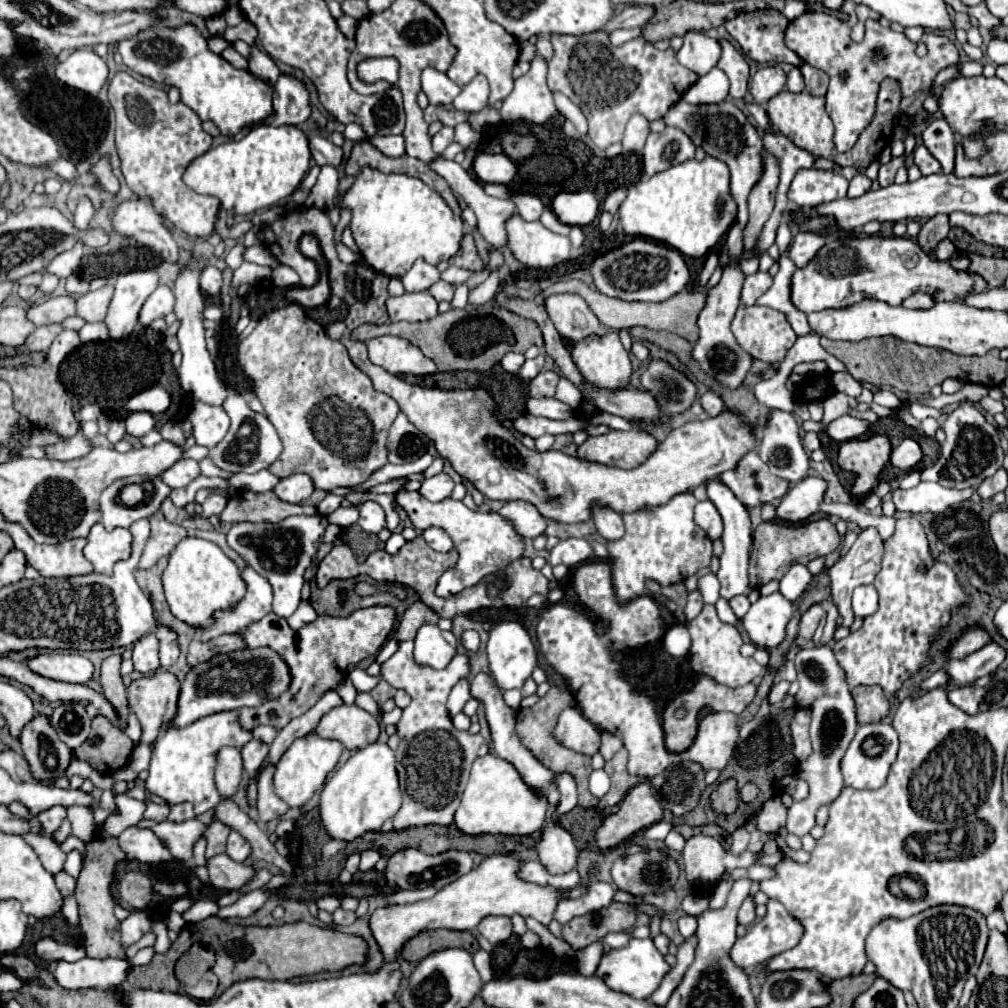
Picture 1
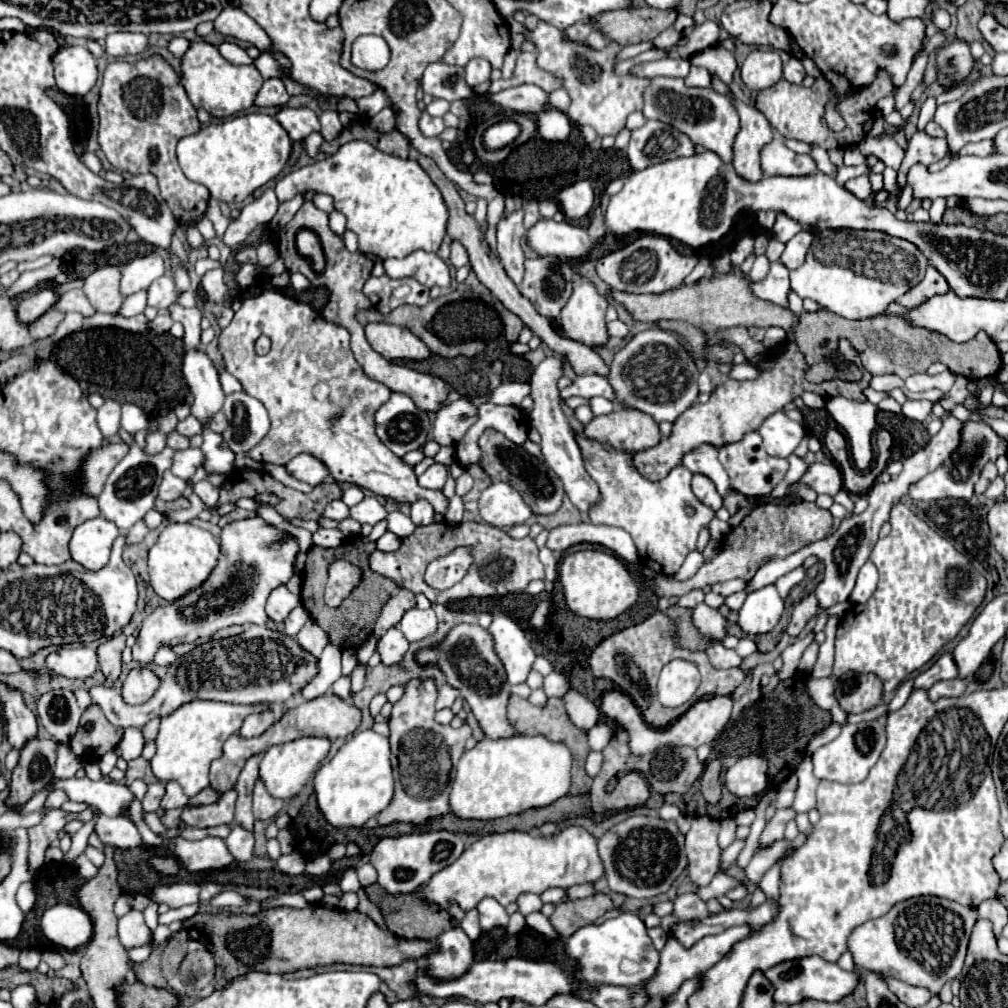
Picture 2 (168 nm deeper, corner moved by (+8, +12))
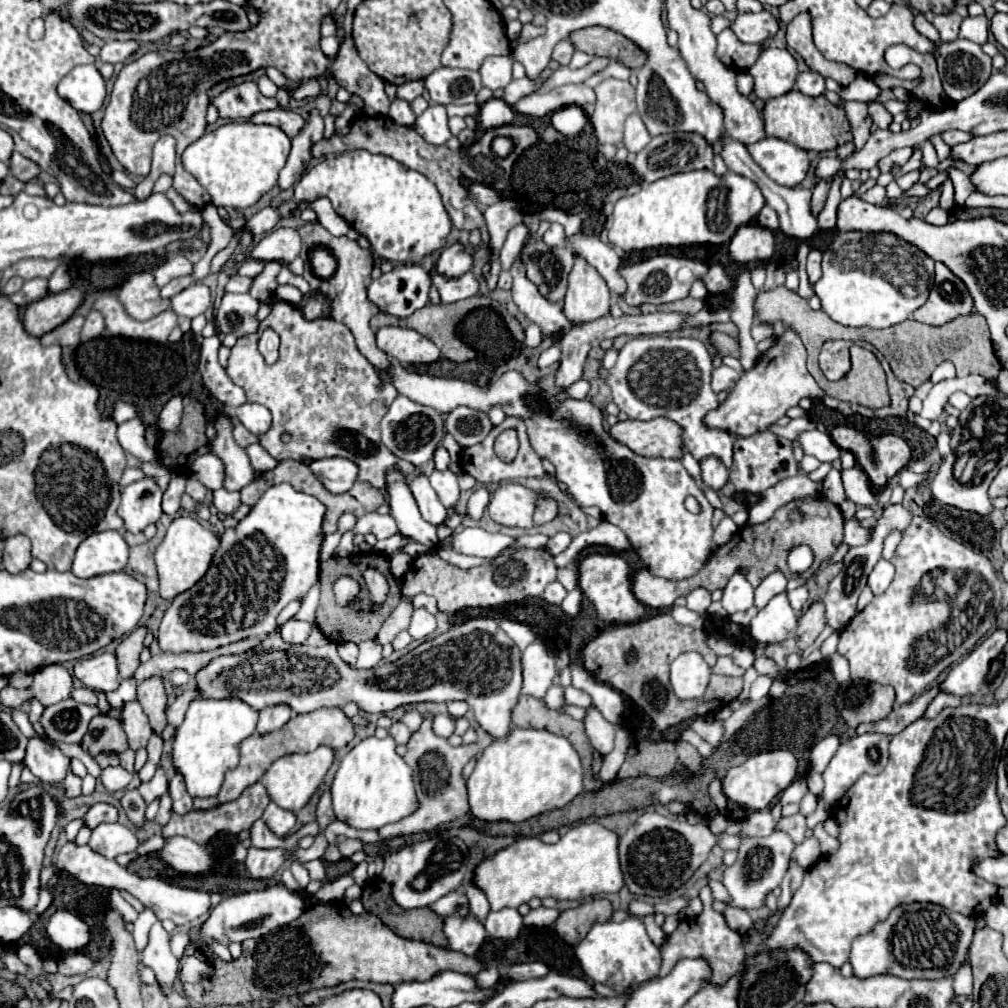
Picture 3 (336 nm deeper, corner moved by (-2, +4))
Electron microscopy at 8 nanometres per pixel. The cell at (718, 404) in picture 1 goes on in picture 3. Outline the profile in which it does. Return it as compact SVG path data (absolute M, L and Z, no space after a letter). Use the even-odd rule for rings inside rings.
M722 364L720 368L716 368L716 370L712 372L712 388L714 388L714 392L730 390L730 388L734 388L734 384L738 382L738 378L740 378L740 372L736 372L734 368Z

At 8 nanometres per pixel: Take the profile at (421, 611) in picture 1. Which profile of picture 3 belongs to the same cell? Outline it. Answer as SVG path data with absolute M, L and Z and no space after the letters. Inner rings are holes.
M402 600L402 602L396 606L396 610L394 610L394 612L386 618L386 622L382 624L382 628L380 628L378 636L376 636L376 640L378 640L380 644L392 642L398 632L402 632L402 630L406 630L406 628L410 626L412 612L414 612L412 604L406 602L406 600Z

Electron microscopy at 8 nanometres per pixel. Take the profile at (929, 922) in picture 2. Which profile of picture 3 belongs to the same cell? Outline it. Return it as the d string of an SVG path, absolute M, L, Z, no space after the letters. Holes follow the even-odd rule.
M914 902L896 906L884 922L878 922L868 934L852 942L850 964L856 978L892 974L898 978L942 978L954 976L968 958L968 946L974 934L974 920L950 912L938 904Z

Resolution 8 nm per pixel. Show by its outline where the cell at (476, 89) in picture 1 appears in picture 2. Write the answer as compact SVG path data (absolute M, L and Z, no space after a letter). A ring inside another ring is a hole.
M470 60L464 70L466 70L466 76L464 76L466 84L472 88L472 86L484 82L486 78L490 78L490 70L492 68L488 68L486 60Z

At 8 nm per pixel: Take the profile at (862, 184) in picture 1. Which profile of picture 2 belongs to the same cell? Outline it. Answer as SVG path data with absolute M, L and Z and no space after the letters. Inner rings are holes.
M858 176L858 178L852 178L844 184L844 188L848 192L852 192L856 198L866 198L870 194L870 182L868 182L868 176Z

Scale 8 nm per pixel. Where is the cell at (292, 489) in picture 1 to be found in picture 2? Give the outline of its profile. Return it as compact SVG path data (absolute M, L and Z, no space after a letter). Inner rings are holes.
M298 454L284 468L290 476L310 486L318 486L328 476L328 470L324 468L324 464L320 464L320 460L316 460L310 454Z

